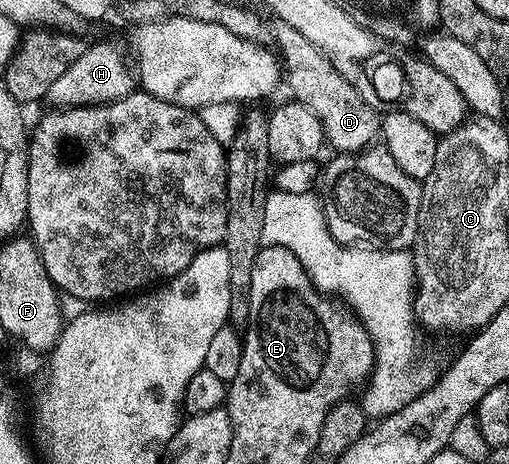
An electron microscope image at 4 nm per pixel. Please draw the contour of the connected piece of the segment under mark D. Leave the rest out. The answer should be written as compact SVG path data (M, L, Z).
M268 17L260 18L260 28L264 35L264 43L270 45L274 41L280 49L281 60L291 67L288 85L291 95L297 102L306 104L317 117L324 129L325 142L335 152L346 155L357 154L367 146L371 146L380 133L380 117L372 107L362 101L357 90L340 73L328 58L306 37L294 29L292 25Z

